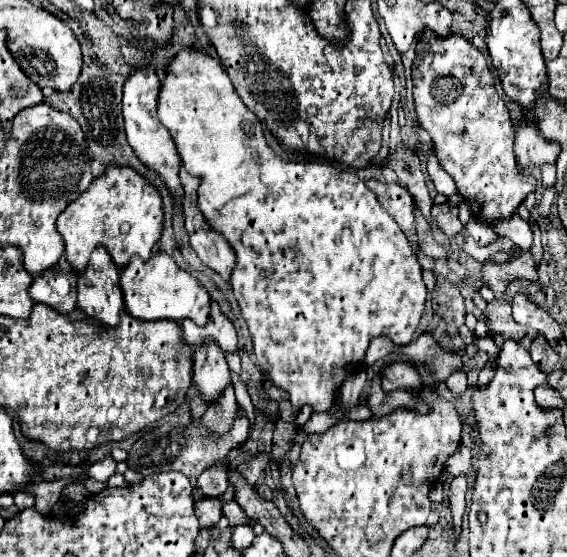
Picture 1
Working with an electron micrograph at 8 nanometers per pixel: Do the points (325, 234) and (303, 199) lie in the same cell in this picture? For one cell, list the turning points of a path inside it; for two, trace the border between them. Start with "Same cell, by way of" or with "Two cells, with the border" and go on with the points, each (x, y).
Same cell, by way of (316, 224)

